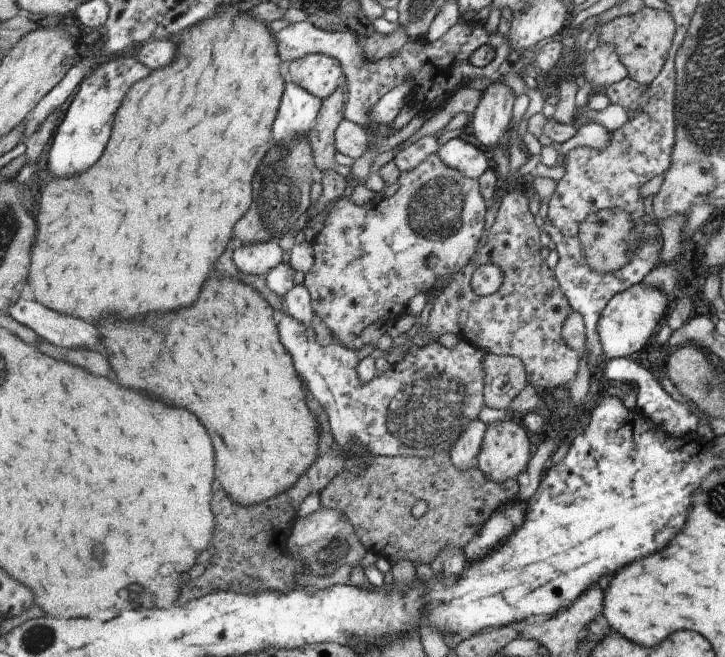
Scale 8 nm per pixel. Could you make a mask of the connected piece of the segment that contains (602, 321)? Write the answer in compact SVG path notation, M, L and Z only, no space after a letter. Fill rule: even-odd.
M635 284L615 294L605 304L605 310L601 310L601 316L595 328L603 348L603 356L605 356L603 362L609 362L611 358L629 358L633 352L637 354L647 344L651 334L657 332L657 326L665 322L669 298L671 298L669 294L647 284Z

